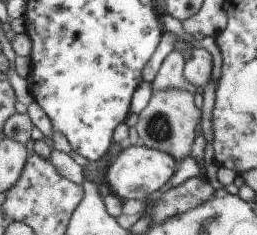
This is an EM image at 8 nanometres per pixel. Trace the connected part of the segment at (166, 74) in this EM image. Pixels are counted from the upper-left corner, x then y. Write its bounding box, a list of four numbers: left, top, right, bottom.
[151,48,194,93]

